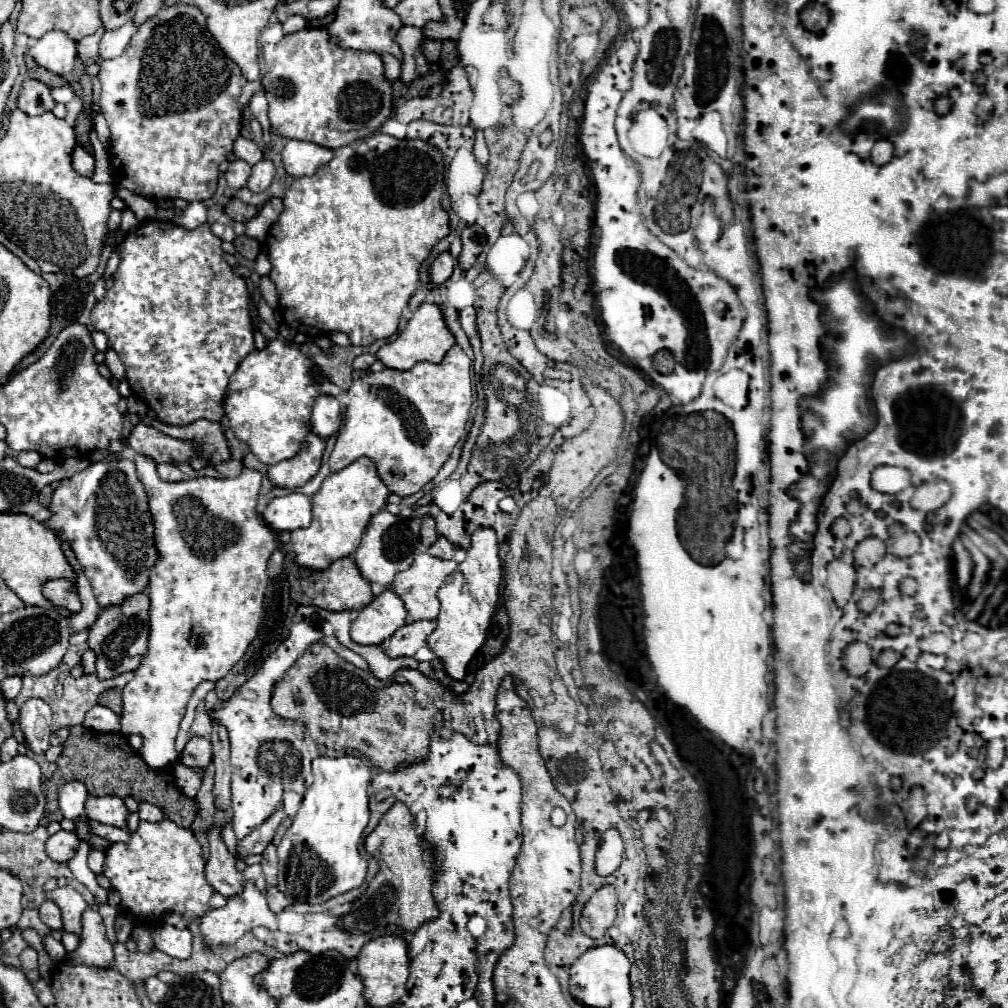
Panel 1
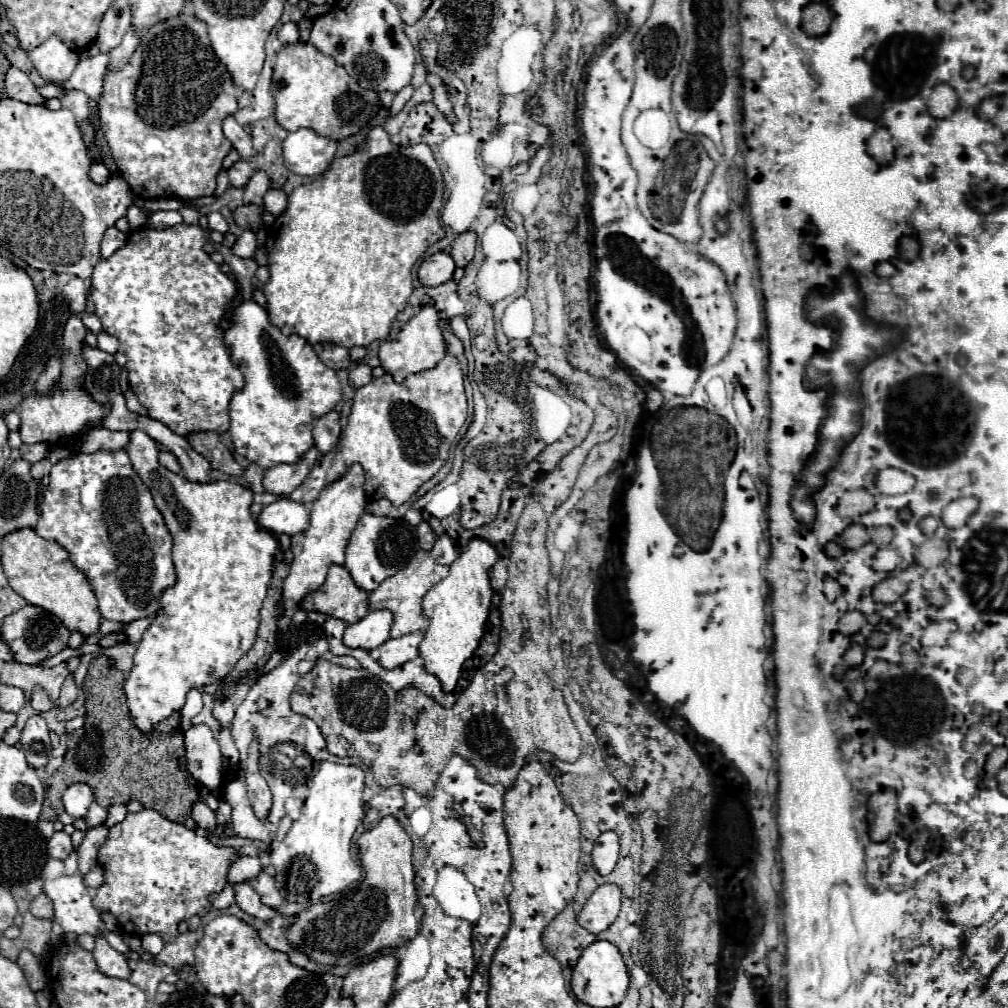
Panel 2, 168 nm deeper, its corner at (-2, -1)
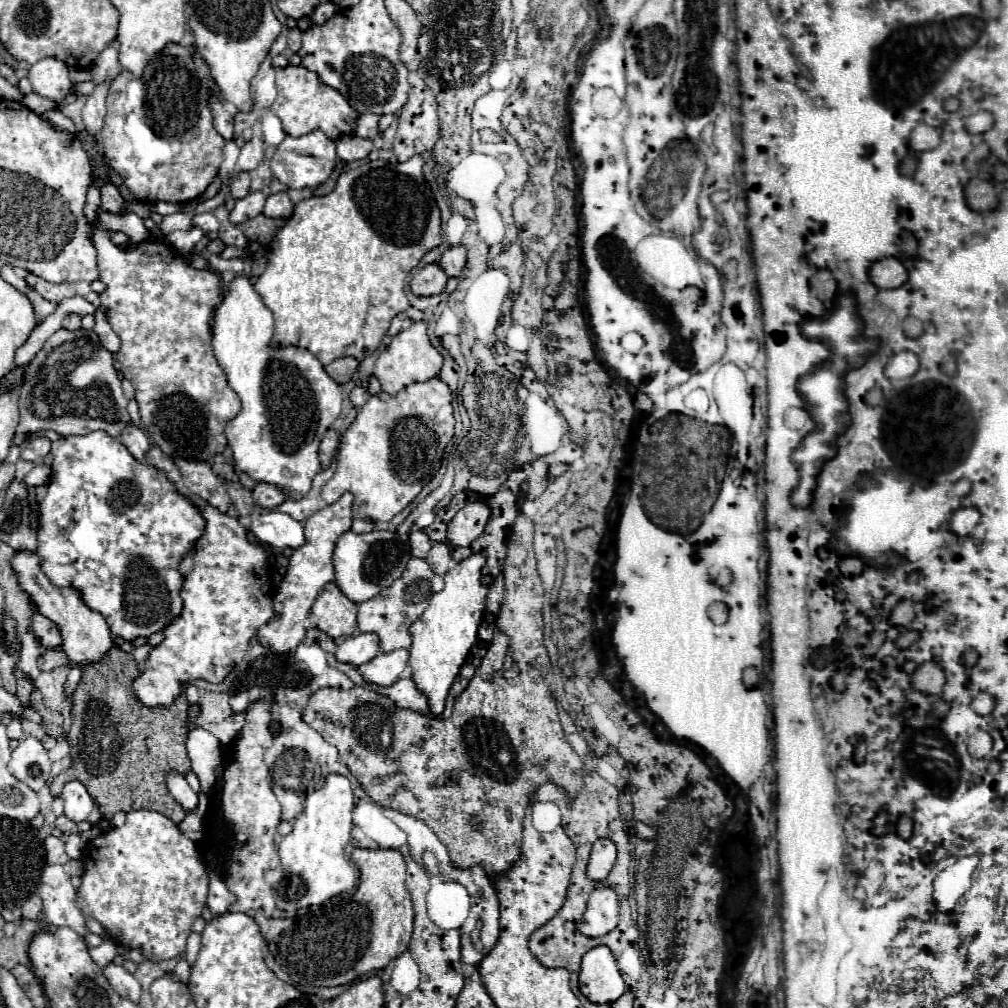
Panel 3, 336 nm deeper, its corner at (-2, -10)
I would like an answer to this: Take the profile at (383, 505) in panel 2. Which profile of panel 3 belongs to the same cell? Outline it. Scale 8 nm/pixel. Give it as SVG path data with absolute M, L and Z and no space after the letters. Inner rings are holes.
M357 518L355 522L353 522L353 526L351 526L351 530L353 532L371 532L371 530L375 530L375 528L379 528L379 522L377 520L361 520L361 518Z

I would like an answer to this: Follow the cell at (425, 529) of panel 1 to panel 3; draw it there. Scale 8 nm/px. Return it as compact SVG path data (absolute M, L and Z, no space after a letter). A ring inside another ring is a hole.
M411 532L409 536L409 542L411 542L411 554L417 556L417 558L425 558L429 548L431 548L431 540L427 538L425 532Z

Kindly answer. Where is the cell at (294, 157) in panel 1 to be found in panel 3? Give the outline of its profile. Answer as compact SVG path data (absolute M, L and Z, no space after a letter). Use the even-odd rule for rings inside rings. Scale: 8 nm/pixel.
M313 130L299 138L287 136L277 146L271 158L271 170L273 170L273 176L283 184L287 184L289 188L317 188L331 176L335 162L337 162L335 142L329 140L321 130Z

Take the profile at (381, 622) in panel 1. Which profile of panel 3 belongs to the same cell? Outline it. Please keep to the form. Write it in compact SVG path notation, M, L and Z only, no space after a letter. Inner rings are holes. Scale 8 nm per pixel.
M361 632L357 636L349 636L337 642L335 658L339 662L349 662L353 666L361 666L379 654L379 636L373 632Z

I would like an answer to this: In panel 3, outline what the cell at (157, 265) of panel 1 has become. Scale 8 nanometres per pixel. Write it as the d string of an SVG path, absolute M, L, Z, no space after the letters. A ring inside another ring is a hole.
M95 232L95 248L97 248L97 264L99 264L99 280L107 286L105 292L99 294L101 298L101 308L105 310L105 318L111 324L111 328L115 330L115 334L121 338L121 350L117 352L117 360L121 362L121 372L123 376L135 386L135 400L139 404L139 412L141 412L141 422L145 424L151 440L169 456L181 456L187 460L211 460L215 454L221 454L227 446L227 438L225 438L225 424L235 418L241 410L241 400L235 394L235 390L227 384L225 372L223 368L217 364L215 356L213 356L213 348L211 348L211 322L213 322L213 314L219 306L219 302L223 302L223 288L221 288L221 278L211 272L211 270L195 270L183 256L175 254L167 244L159 242L159 240L143 240L135 246L127 246L127 248L119 248L111 242L109 232Z

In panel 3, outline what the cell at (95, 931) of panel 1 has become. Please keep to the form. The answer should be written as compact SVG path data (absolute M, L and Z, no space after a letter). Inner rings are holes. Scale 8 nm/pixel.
M107 964L107 966L103 968L103 974L105 974L105 978L109 980L111 988L113 988L119 996L125 996L125 998L131 998L133 1002L139 1002L141 986L139 986L139 982L135 980L135 976L129 974L123 966L119 966L119 964Z

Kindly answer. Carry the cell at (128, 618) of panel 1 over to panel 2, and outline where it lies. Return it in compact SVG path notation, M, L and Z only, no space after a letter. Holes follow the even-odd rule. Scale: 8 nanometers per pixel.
M149 619L131 621L131 623L127 623L127 625L125 625L123 633L127 635L127 641L129 641L129 643L139 643L139 641L141 641L141 637L143 637L143 633L147 631L147 627L149 627L149 625L151 625L151 623L149 623Z

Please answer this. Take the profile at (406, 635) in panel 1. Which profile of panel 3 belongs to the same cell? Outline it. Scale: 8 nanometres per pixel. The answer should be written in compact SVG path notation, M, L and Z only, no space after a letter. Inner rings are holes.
M405 648L389 652L389 654L381 652L371 662L363 664L359 672L371 684L391 686L395 680L399 680L401 672L407 668L407 662L409 662L409 650Z

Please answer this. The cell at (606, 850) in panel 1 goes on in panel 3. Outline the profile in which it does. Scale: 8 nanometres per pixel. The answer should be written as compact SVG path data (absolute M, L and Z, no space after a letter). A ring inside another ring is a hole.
M603 838L603 840L597 840L593 844L593 850L591 850L591 858L589 858L589 866L587 866L587 876L595 882L603 882L613 864L615 864L615 858L617 858L617 850L615 850L615 842Z

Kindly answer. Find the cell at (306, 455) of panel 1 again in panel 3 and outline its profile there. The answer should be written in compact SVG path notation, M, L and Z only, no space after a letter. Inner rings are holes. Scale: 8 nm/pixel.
M257 482L255 484L253 498L255 498L255 504L259 504L263 508L277 508L279 504L283 504L287 500L285 492L279 486L265 484L265 482Z

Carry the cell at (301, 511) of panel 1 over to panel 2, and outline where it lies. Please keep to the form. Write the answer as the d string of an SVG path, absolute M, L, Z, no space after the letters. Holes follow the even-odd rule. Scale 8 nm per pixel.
M279 499L267 507L257 517L259 525L275 535L297 535L309 527L309 513L303 503L291 499Z

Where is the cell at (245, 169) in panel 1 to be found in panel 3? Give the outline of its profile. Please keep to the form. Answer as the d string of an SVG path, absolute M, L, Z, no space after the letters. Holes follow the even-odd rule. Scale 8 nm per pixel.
M239 172L235 176L235 180L231 182L231 196L233 198L245 198L249 194L249 182L251 182L249 174L247 172Z

